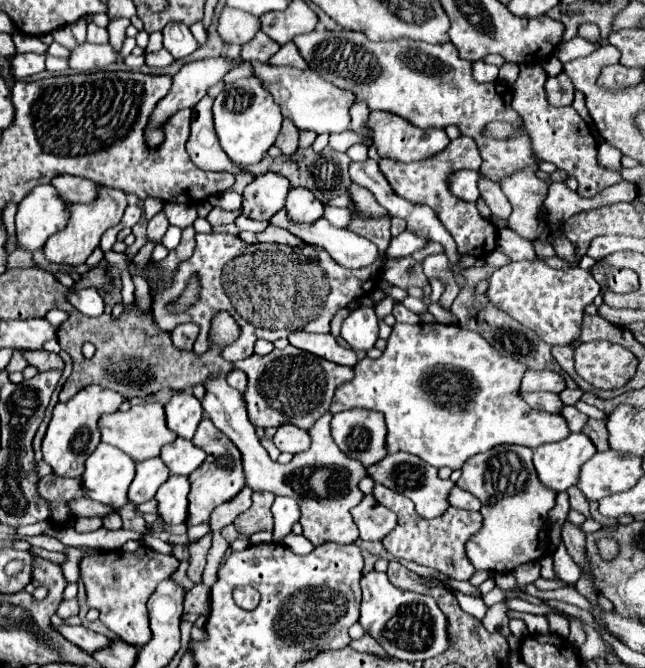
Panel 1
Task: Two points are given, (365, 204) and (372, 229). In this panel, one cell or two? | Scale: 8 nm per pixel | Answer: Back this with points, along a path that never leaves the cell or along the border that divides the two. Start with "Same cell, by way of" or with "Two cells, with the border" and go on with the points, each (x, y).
Two cells, with the border (353, 209), (356, 209), (357, 213), (359, 213), (359, 215), (363, 218), (391, 218)

